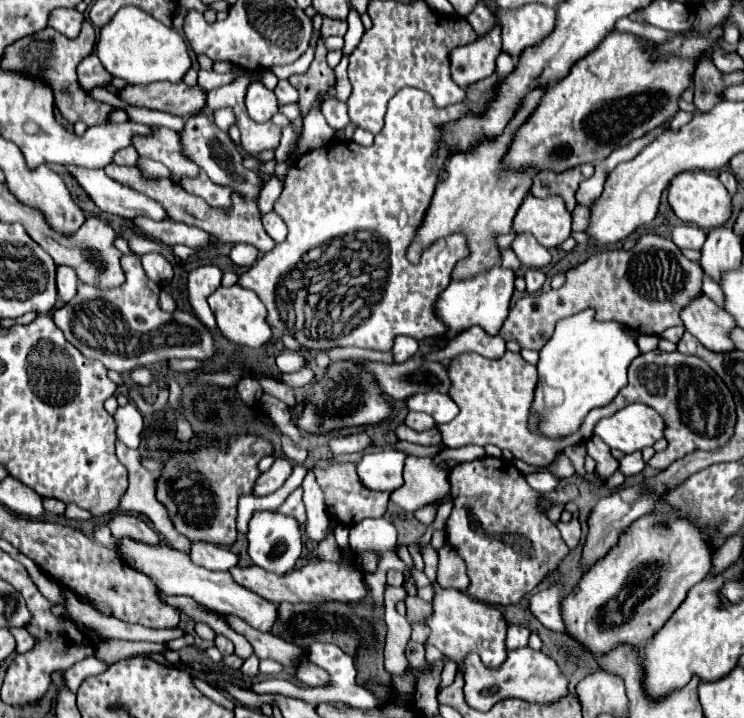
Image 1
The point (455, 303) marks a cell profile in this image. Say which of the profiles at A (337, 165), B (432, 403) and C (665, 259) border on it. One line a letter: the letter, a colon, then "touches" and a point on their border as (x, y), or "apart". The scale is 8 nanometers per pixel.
A: touches (438, 315)
B: apart
C: touches (503, 320)

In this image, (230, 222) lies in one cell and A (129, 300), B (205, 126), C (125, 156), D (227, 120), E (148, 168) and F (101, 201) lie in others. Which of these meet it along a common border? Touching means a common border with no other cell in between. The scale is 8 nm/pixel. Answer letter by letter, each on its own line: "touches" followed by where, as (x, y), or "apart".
A: apart
B: touches (244, 199)
C: touches (123, 165)
D: apart
E: touches (148, 175)
F: touches (137, 191)

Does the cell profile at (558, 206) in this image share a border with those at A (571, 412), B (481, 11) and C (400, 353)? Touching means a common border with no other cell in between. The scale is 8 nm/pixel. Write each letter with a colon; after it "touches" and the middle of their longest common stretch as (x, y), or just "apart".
A: apart
B: apart
C: apart

